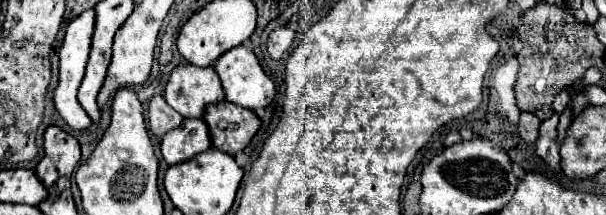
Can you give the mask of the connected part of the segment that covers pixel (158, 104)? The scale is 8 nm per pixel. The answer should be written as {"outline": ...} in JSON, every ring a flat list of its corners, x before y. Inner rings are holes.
{"outline":[[154,95,148,103,148,125,156,137,162,137,166,131,178,127,184,117,180,117,162,95]]}

